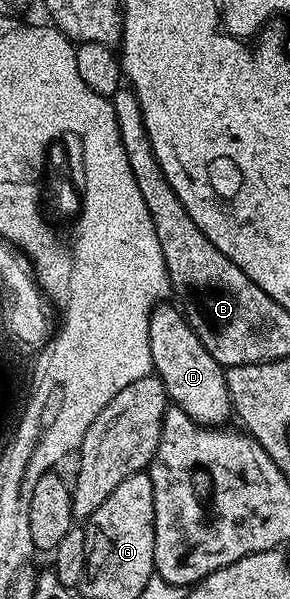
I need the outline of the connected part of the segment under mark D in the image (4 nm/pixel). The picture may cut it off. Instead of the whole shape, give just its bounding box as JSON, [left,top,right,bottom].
[149,303,231,427]

